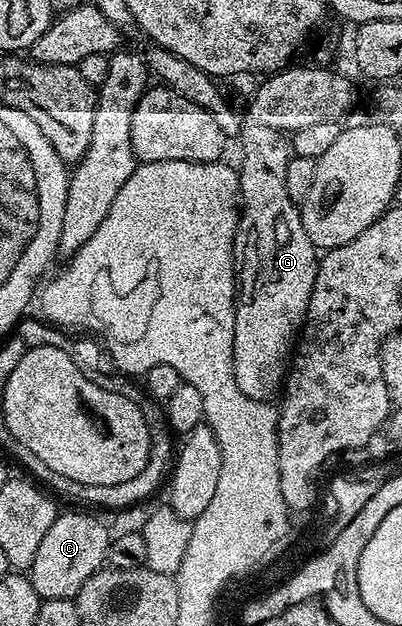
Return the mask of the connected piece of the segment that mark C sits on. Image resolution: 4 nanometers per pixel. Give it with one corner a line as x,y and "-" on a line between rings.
76,509
80,511
68,511
65,513
57,514
56,520
54,521
54,525
50,525
50,530
46,532
46,538
42,541
42,546
38,548
38,554
34,556
34,561
32,562
30,568
30,578
32,584
34,585
34,589
40,595
41,600
46,599
75,599
78,592
82,589
82,585
86,585
86,581
90,581
90,577
95,571
100,570
101,567
105,566
107,557
108,557
108,545
110,542
110,534
108,535
108,531
103,527
102,524
99,523
98,520
95,519
92,515
87,515
84,512
84,509

